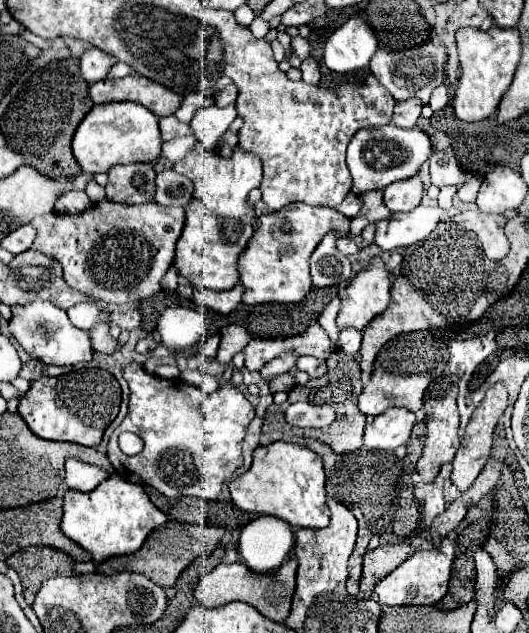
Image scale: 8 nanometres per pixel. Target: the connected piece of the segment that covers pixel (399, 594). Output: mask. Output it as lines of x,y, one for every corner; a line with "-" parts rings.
442,543
438,549
422,549
416,551
414,557
406,559
396,571
386,575
376,587
374,593
378,595
380,605
434,605
438,603
448,591
448,579
452,561
456,555
454,543

